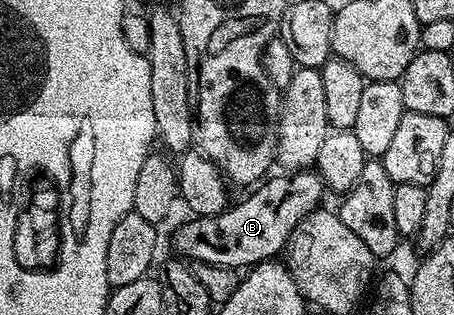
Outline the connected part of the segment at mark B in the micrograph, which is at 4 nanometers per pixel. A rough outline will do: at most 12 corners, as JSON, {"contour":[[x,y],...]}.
{"contour":[[316,172],[270,176],[194,216],[174,254],[238,271],[276,258],[322,204]]}

